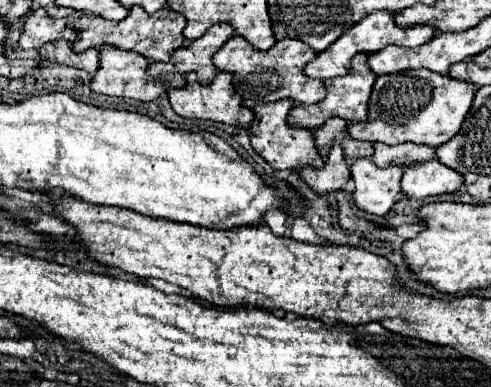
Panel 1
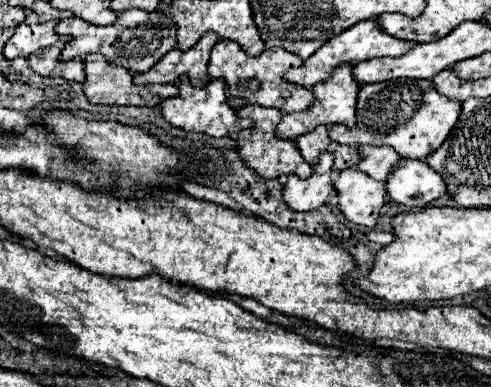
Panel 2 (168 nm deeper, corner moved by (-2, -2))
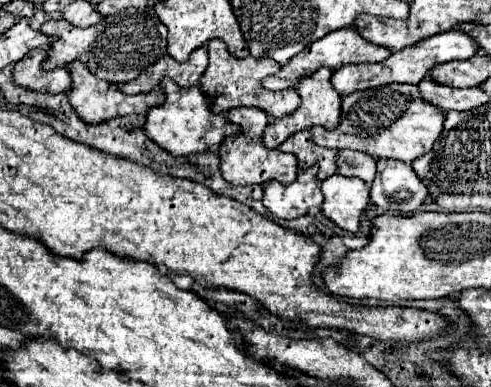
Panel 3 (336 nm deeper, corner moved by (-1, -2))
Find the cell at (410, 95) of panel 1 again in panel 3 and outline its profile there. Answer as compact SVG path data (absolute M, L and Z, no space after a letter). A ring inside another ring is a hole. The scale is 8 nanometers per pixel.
M388 84L382 88L370 88L366 92L354 92L342 98L342 118L338 128L328 132L322 126L312 126L312 142L322 148L350 148L364 152L372 158L394 158L400 162L412 162L414 158L430 152L432 144L442 132L444 114L430 104L422 104L418 86L412 84Z

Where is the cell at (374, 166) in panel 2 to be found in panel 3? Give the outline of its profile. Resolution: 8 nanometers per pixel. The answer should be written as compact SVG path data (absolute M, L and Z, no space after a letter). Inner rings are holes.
M338 150L338 174L360 178L370 184L376 174L376 158L356 150Z

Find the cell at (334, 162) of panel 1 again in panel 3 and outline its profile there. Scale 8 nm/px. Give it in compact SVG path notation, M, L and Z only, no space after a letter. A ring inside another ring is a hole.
M308 168L302 176L298 174L298 178L288 186L282 186L272 180L266 182L262 204L276 218L284 218L284 220L300 218L310 210L320 208L322 192L320 192L320 182L316 180L316 172L318 168Z

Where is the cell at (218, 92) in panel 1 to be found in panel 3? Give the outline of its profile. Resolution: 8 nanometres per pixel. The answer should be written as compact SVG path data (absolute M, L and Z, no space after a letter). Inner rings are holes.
M162 80L166 100L162 106L152 108L146 116L144 134L172 156L188 156L216 148L226 136L228 120L222 114L210 110L210 98L202 94L202 88L178 88L172 80Z

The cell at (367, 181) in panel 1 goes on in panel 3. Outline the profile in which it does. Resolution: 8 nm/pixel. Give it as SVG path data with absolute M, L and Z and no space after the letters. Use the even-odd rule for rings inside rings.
M334 174L322 182L322 214L344 232L358 232L360 216L368 204L368 192L366 182Z

